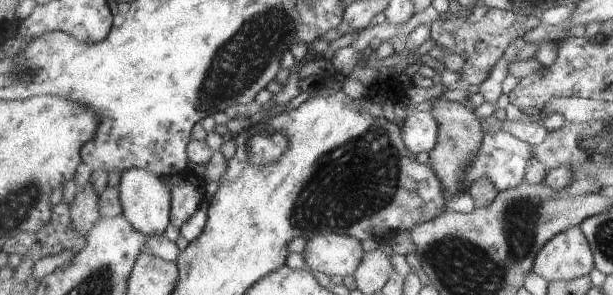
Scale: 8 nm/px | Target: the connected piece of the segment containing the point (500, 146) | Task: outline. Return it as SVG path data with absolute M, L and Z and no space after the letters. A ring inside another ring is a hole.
M504 131L503 133L497 133L497 135L486 133L474 164L464 177L464 181L468 186L467 191L474 182L481 178L490 179L499 192L504 192L521 185L521 183L524 182L523 179L525 179L527 161L529 161L531 157L534 157L532 147L531 144L517 139L509 132Z

